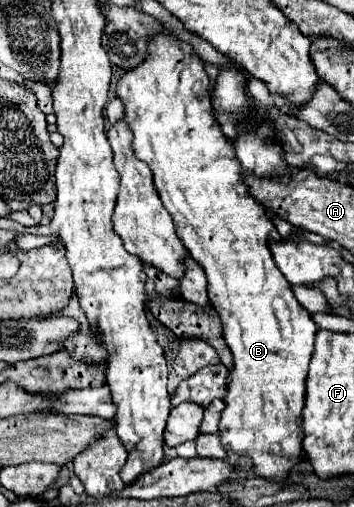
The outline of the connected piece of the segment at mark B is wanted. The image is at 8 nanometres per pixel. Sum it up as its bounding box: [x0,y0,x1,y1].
[116,27,318,479]

